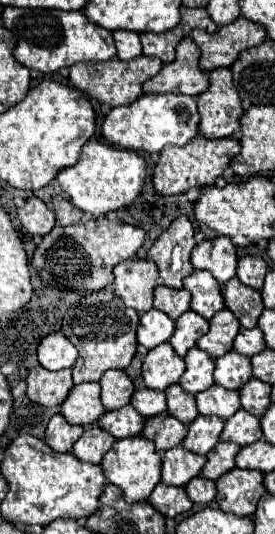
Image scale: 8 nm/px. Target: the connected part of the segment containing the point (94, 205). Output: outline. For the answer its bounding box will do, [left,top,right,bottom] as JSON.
[57,138,147,218]

